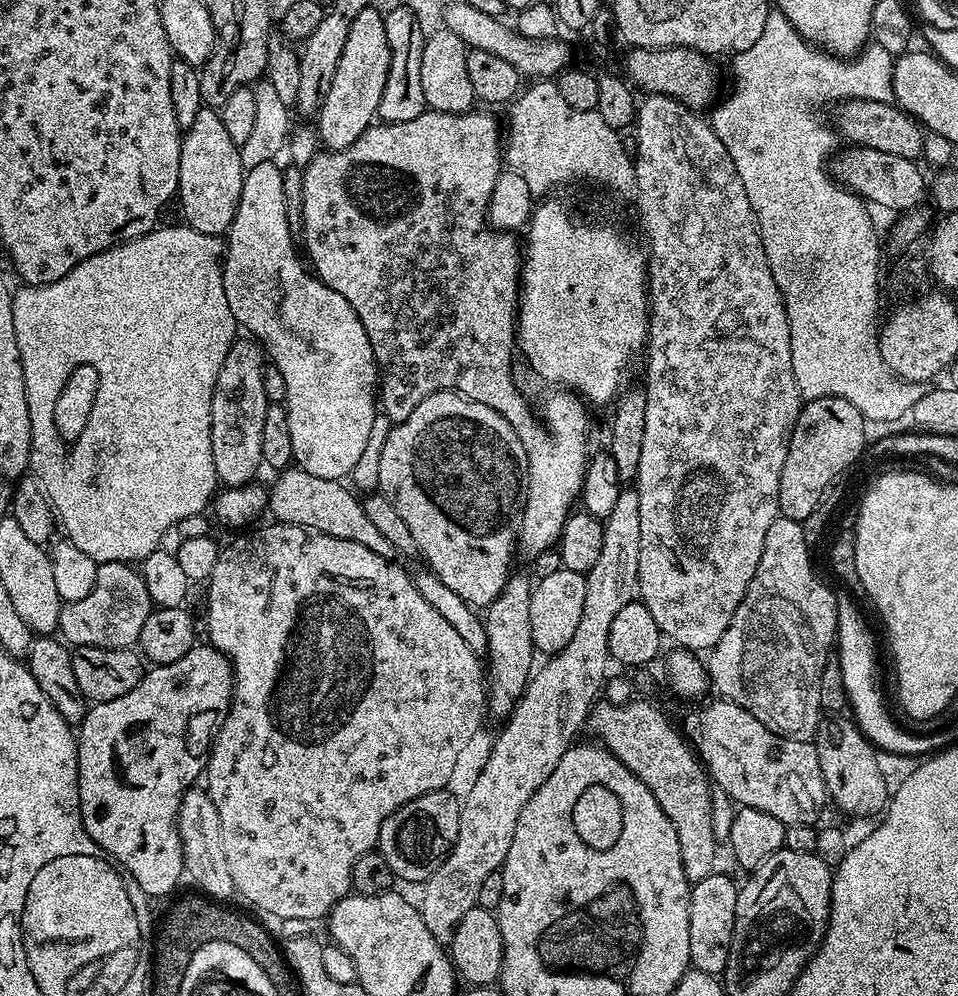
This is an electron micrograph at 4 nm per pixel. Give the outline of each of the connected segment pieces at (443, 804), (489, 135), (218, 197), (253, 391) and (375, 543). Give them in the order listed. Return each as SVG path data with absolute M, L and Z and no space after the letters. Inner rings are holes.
M441 790L422 794L422 798L414 798L410 802L406 802L398 810L394 810L394 814L390 814L390 818L386 818L386 822L382 822L378 851L389 863L393 877L400 879L401 876L404 880L417 880L417 882L426 881L430 878L430 874L434 874L434 870L438 870L440 863L447 858L448 852L458 838L460 829L461 801L455 800L450 793L451 791Z
M426 110L418 114L418 118L410 118L410 122L383 122L373 123L366 129L350 146L346 146L337 152L331 150L317 151L316 155L304 169L304 181L302 182L302 248L308 251L310 268L320 281L331 290L342 294L365 327L369 336L370 346L373 347L376 367L379 368L378 404L383 415L387 416L393 424L400 424L406 418L410 418L414 406L422 402L435 392L459 392L462 396L469 396L471 400L482 402L490 406L518 434L522 446L526 450L528 459L528 497L524 503L524 513L520 519L518 533L519 551L524 551L528 556L540 556L557 547L560 543L560 535L566 526L568 517L573 511L574 505L579 501L580 489L584 487L584 472L588 468L590 451L588 452L588 411L589 405L577 393L571 390L556 390L552 397L544 404L544 424L540 424L538 417L532 413L528 400L516 389L512 381L512 352L517 351L516 342L516 318L518 315L518 293L520 291L520 278L522 275L522 244L516 241L516 236L511 231L497 231L489 225L488 203L491 192L494 190L495 180L502 171L502 124L491 116L491 111L480 110L476 112L433 112ZM404 190L406 200L400 200L396 194Z
M203 106L189 128L183 129L178 162L178 201L183 223L198 234L223 237L234 222L238 202L242 198L246 169L240 157L240 145L230 138L215 108Z
M237 338L226 354L226 362L222 362L222 370L218 370L218 382L214 382L214 398L212 399L212 425L210 426L210 446L214 454L214 470L216 479L229 489L243 484L253 483L257 479L256 471L262 468L262 425L268 409L268 395L264 378L266 375L266 353L264 346L255 338Z
M295 466L283 469L277 476L280 477L270 484L268 493L267 511L270 516L272 512L273 521L307 528L309 532L321 532L327 536L342 538L346 542L358 542L366 546L366 550L374 550L374 554L382 558L390 561L397 559L398 554L394 546L390 546L388 539L374 527L374 522L366 518L361 497L356 497L357 493L347 483L330 478L314 478L314 474L306 474Z

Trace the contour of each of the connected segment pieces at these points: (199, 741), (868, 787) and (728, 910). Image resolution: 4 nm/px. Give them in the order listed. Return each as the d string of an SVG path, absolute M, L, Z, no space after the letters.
M200 642L193 646L178 662L169 664L157 664L149 667L144 676L130 690L130 694L122 694L118 698L110 698L110 702L92 704L88 713L84 715L84 720L78 725L78 735L76 736L76 761L78 762L78 790L80 791L80 817L84 823L86 834L98 842L100 852L111 858L119 867L125 868L142 886L142 890L149 898L164 896L167 892L172 892L179 882L180 876L185 875L182 842L179 838L179 806L183 800L183 794L191 789L196 779L201 779L208 763L208 754L212 746L212 741L216 734L216 729L226 718L226 714L232 705L232 662L224 653L213 648L207 642Z
M832 714L821 719L816 727L814 743L818 750L818 766L822 766L822 778L831 803L836 803L848 816L875 817L883 813L890 793L875 757L878 749L865 738L855 719L844 714Z
M717 870L711 876L695 881L690 894L690 958L691 967L714 977L723 973L730 958L730 942L734 934L734 914L736 913L737 881L723 876Z

